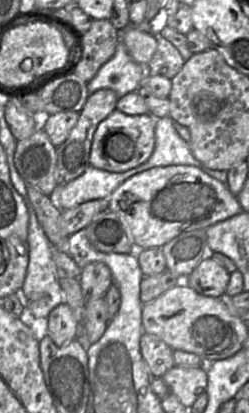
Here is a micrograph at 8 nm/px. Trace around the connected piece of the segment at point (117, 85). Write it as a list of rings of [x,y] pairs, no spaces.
[[[120,40],[113,57],[87,83],[87,90],[91,95],[101,89],[111,89],[120,98],[137,91],[146,78],[146,67],[132,59]]]

